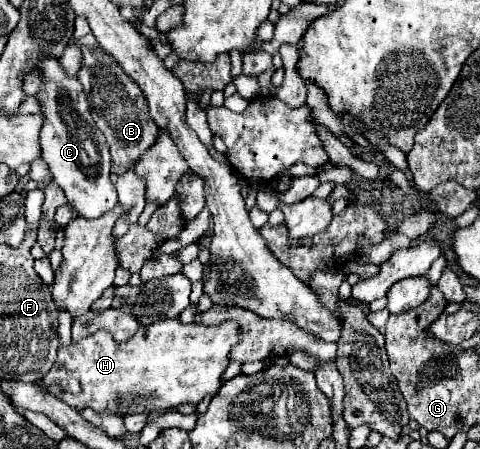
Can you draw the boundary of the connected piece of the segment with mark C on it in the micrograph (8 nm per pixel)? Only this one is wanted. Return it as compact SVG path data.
M47 57L41 61L41 71L45 75L45 87L37 93L41 101L41 113L45 117L41 129L41 149L43 161L49 165L53 181L65 191L69 207L85 219L99 219L107 211L117 207L117 189L109 179L111 173L111 153L103 133L97 129L89 113L89 103L85 99L83 87L77 77L65 75L59 61Z

